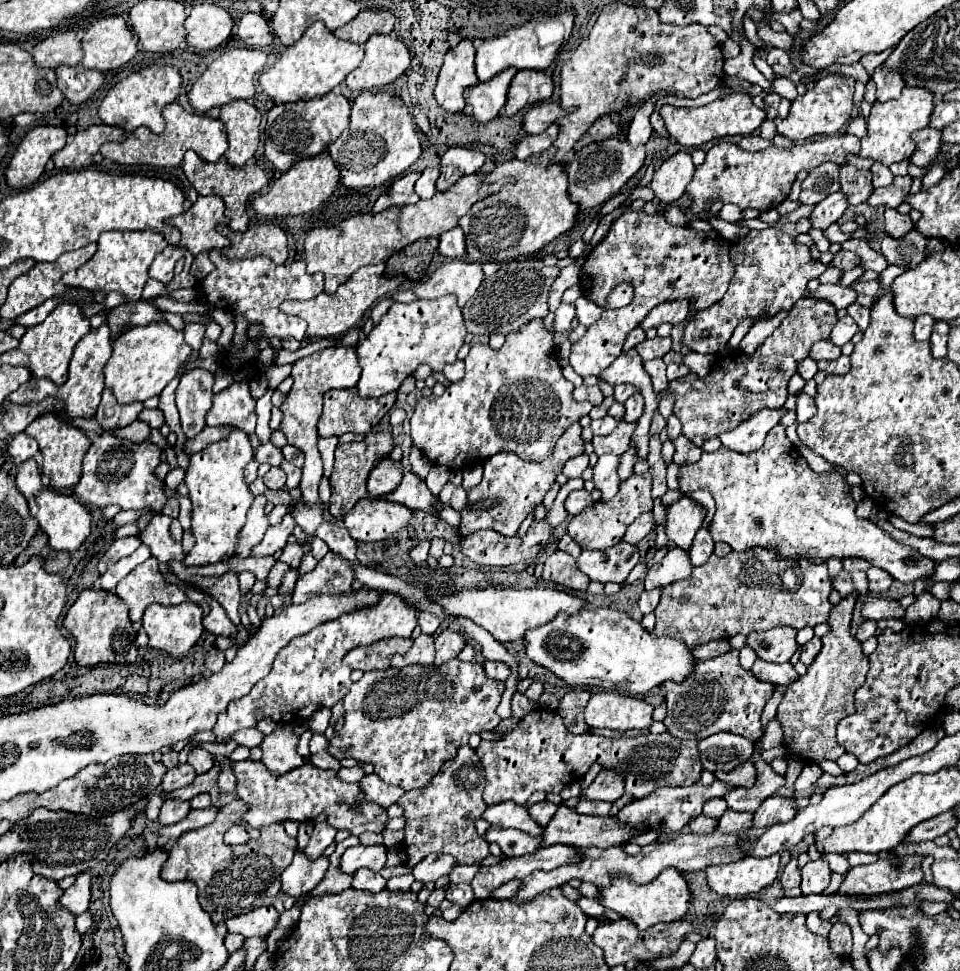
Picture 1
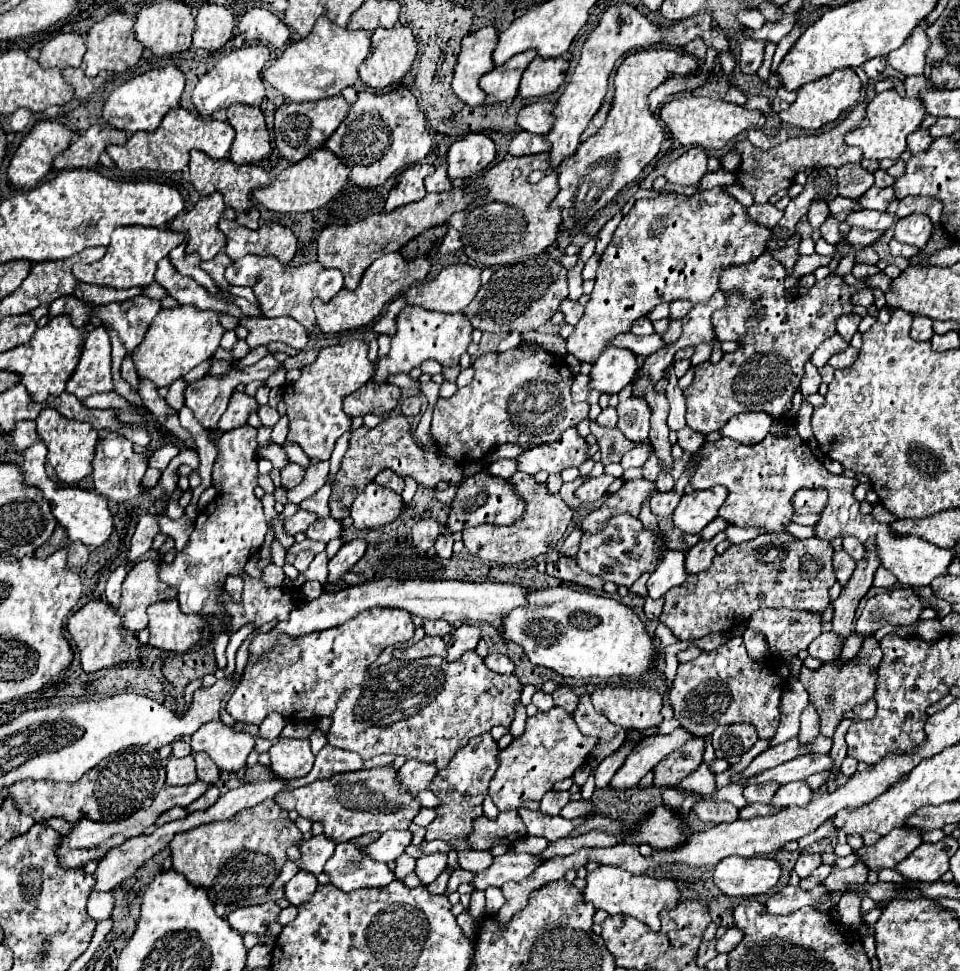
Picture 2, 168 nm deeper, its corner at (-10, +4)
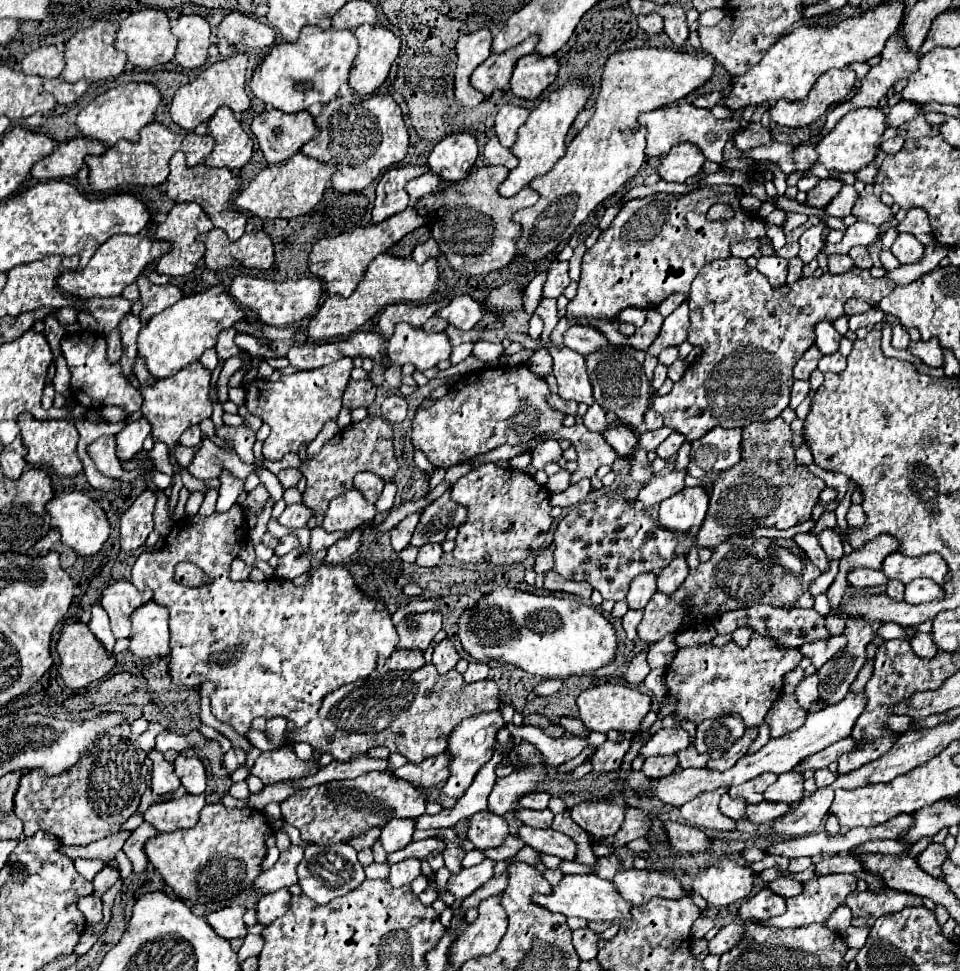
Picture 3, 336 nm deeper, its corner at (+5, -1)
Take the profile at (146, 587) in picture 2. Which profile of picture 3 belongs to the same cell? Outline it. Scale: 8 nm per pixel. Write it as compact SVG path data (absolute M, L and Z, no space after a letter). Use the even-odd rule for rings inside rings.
M114 581L104 589L102 593L102 609L110 617L110 627L114 631L116 639L128 637L128 625L130 625L130 615L134 609L140 605L148 603L152 599L152 591L144 589L138 591L130 581Z

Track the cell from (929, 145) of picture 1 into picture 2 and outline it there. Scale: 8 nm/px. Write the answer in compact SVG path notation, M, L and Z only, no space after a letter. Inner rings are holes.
M919 128L915 130L913 134L909 134L907 138L907 146L909 146L909 152L911 154L919 154L923 150L927 150L927 146L931 146L931 136L929 136L929 130L927 128Z

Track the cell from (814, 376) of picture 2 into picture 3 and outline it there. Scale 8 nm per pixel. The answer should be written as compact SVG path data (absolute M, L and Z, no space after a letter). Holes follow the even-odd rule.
M794 381L792 393L790 393L790 407L796 409L806 399L808 393L810 393L810 383L808 381Z

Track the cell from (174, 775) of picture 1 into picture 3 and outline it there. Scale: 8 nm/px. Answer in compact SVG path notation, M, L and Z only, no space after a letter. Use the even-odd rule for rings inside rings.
M150 749L148 759L152 761L152 793L170 795L180 787L180 779L174 775L174 765L168 763L160 751Z

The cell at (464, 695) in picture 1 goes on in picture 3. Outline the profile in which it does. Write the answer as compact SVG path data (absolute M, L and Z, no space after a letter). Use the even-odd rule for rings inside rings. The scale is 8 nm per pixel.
M432 663L418 671L390 671L384 675L374 671L368 679L332 691L324 699L316 719L294 733L286 731L284 739L290 743L310 743L320 753L332 753L338 761L386 745L392 753L400 753L412 763L422 763L426 757L446 749L448 735L460 721L498 707L500 699L494 681L484 679L468 685L456 669L444 677L436 673Z

